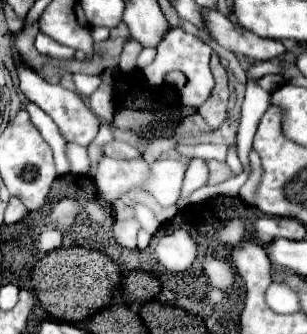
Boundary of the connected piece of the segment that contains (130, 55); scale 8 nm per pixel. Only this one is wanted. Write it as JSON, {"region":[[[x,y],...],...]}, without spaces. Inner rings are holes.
{"region":[[[129,36],[129,40],[124,46],[119,59],[119,68],[124,73],[129,73],[136,69],[137,58],[143,48],[133,36]]]}

